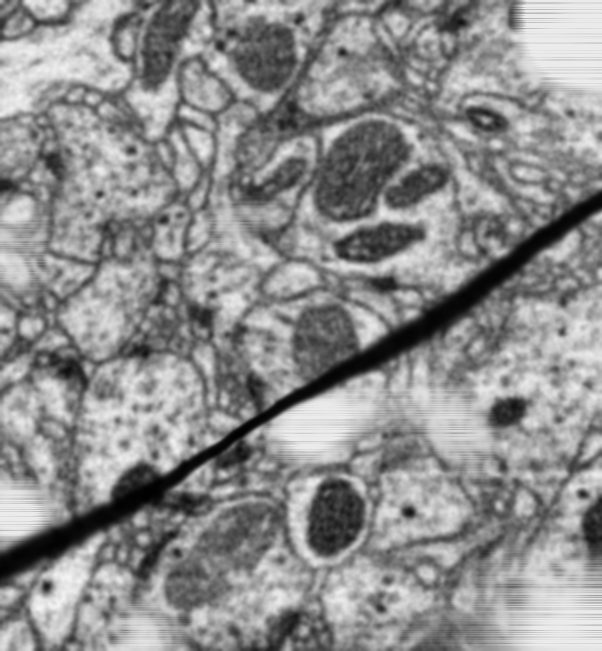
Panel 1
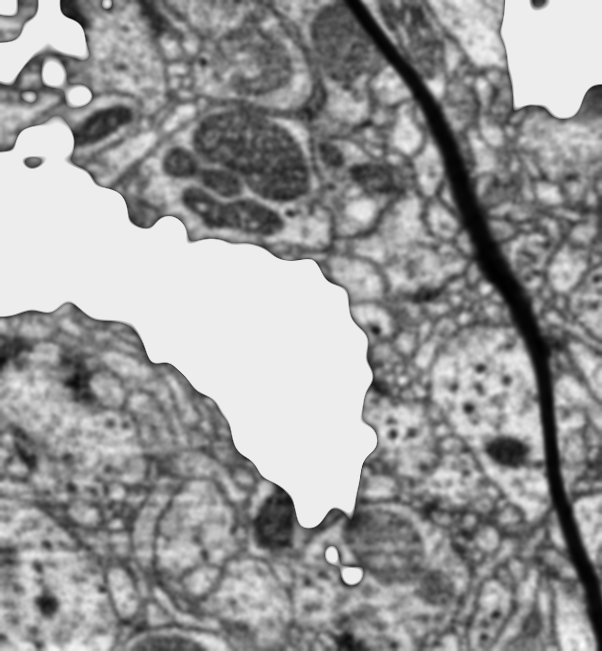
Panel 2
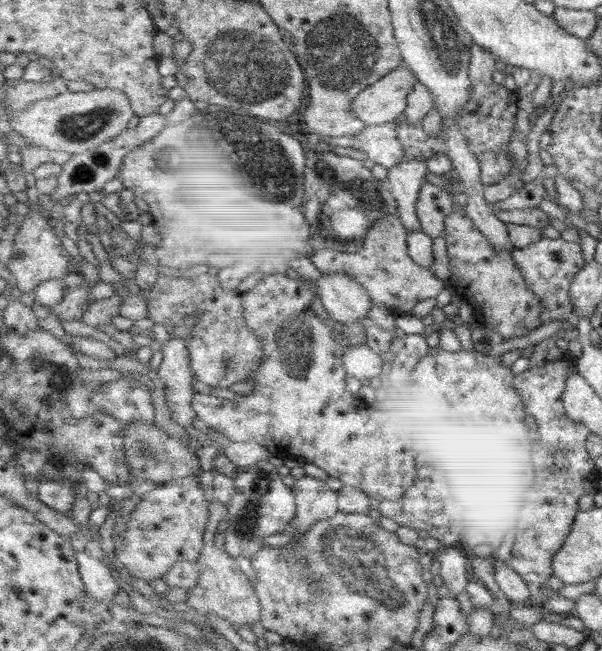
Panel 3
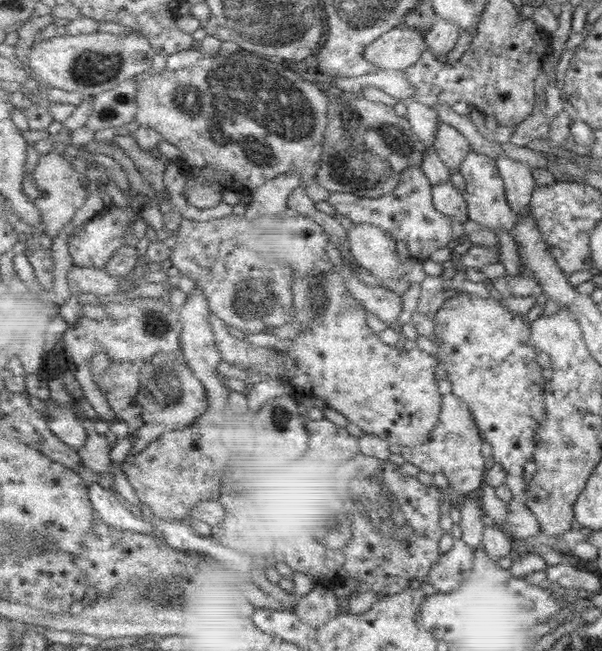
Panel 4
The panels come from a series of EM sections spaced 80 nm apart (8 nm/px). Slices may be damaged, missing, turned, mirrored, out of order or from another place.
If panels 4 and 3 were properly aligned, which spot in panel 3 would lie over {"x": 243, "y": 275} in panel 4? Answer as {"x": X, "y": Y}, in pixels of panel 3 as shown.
{"x": 223, "y": 335}

